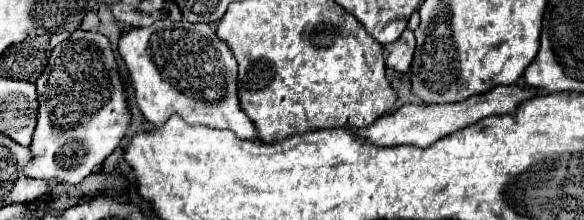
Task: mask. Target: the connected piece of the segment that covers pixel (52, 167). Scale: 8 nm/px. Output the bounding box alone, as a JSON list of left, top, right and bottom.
[25,31,131,183]

